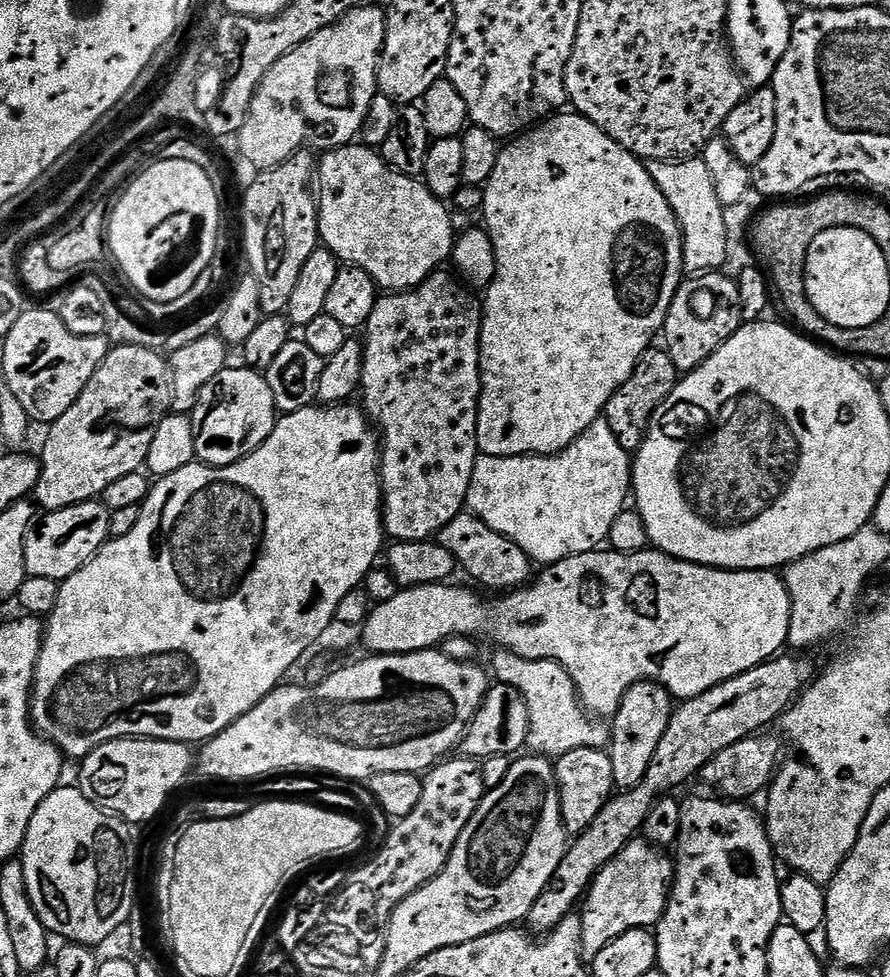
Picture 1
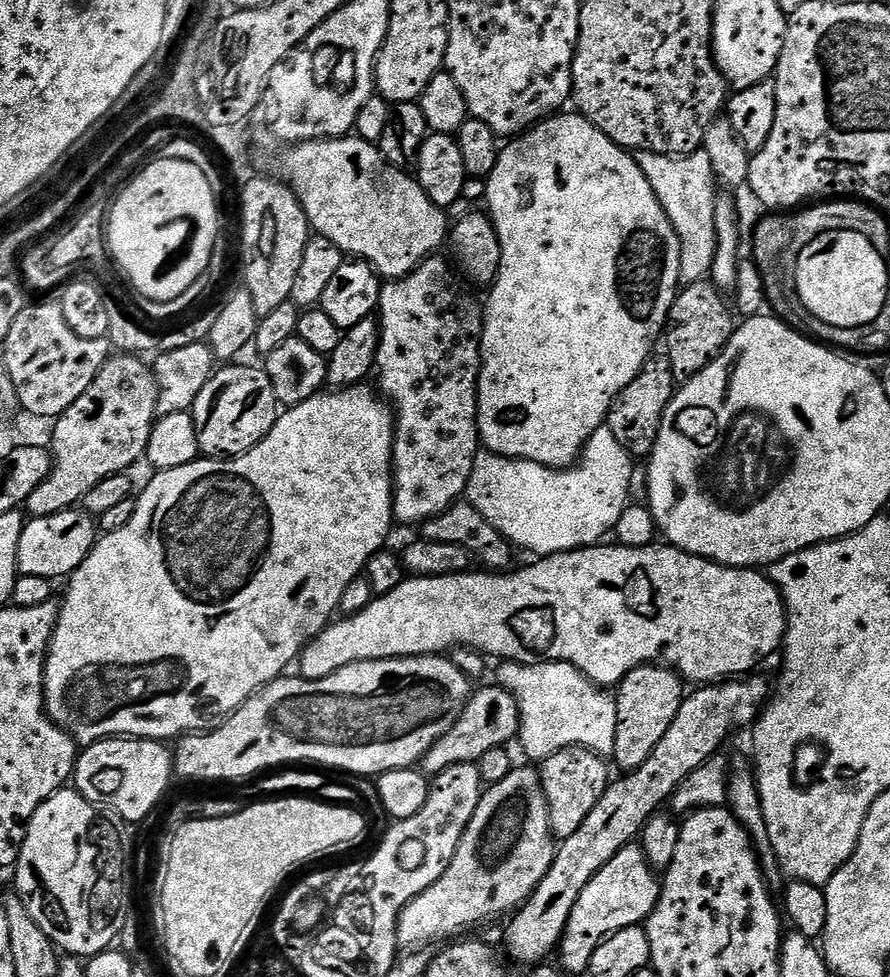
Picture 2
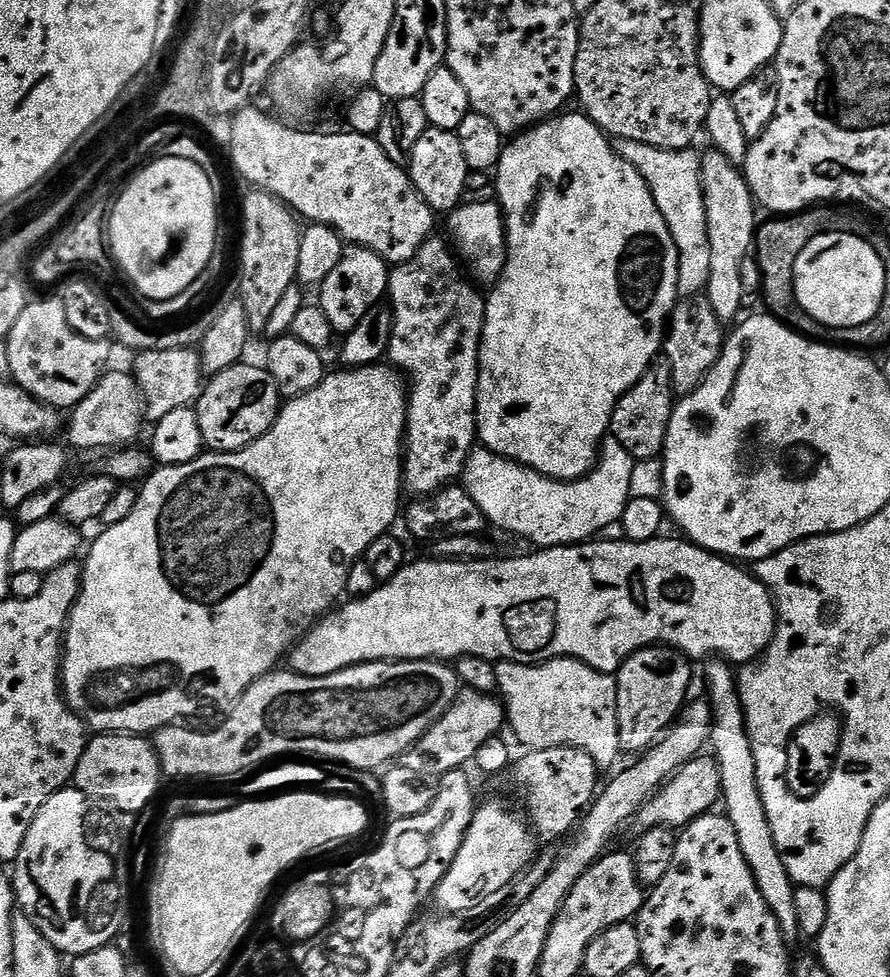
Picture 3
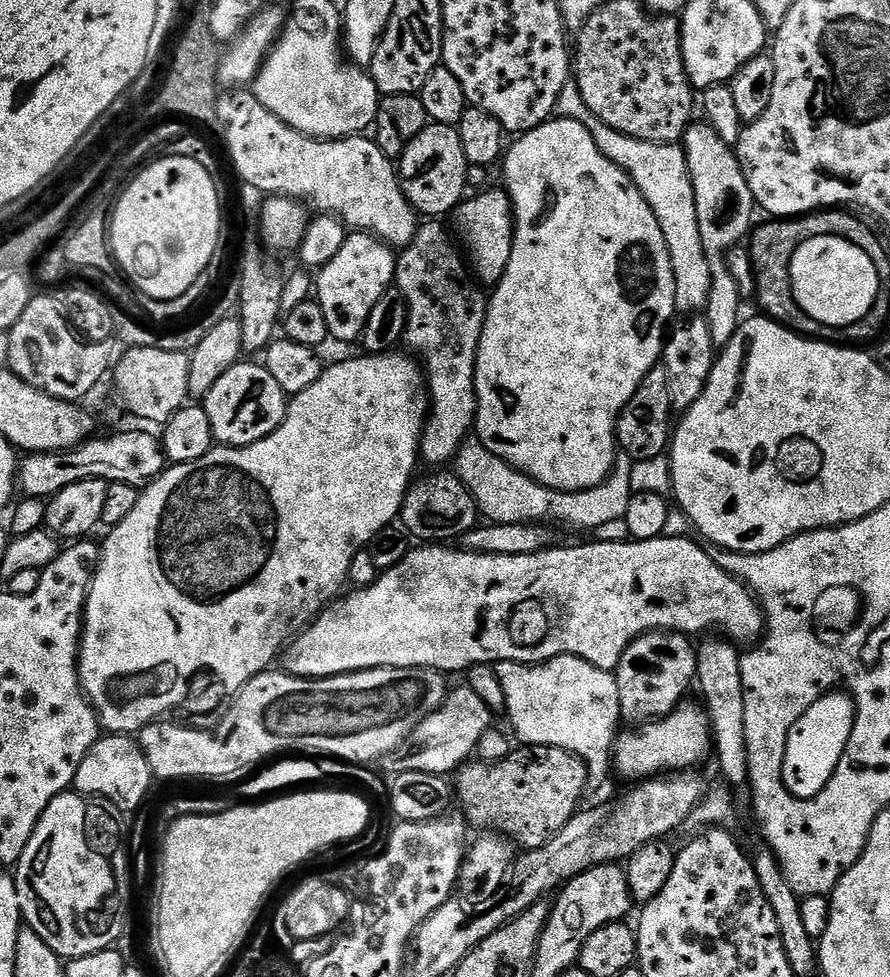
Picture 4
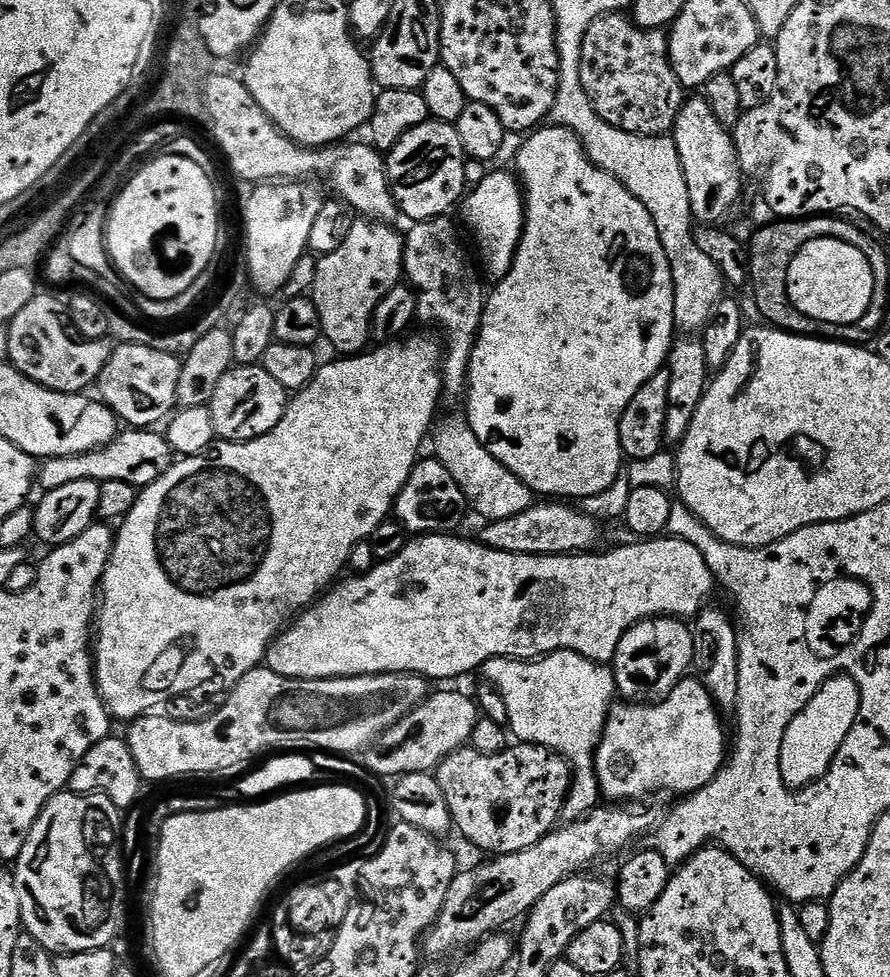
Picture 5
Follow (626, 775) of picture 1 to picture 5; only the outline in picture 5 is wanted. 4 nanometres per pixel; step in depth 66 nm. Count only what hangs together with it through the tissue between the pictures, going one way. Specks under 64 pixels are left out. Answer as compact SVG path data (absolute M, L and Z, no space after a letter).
M655 616L653 620L638 622L626 634L622 634L622 642L618 642L616 657L610 661L612 672L616 675L617 693L628 702L652 702L663 698L678 686L678 682L689 675L693 667L694 638L693 629L688 628L683 619L675 616Z

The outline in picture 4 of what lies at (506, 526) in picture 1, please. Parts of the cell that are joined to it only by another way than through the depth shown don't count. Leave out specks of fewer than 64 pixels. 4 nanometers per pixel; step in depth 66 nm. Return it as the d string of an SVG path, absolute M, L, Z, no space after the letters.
M479 439L465 440L454 461L455 475L466 486L466 490L474 498L479 515L485 521L494 524L565 524L568 528L577 528L580 532L588 532L591 528L604 528L607 524L623 521L626 506L630 506L630 498L634 490L630 486L630 470L634 461L629 456L617 455L616 465L607 480L585 492L555 492L537 480L510 467L502 458L498 458Z

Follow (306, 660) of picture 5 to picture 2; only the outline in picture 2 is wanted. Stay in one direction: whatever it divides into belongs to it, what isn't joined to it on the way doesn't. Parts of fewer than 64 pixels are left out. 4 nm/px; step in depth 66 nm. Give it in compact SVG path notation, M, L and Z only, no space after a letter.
M604 542L591 548L575 548L573 552L553 552L537 559L540 561L530 565L529 568L518 569L519 567L517 567L515 570L507 572L479 570L480 572L474 573L475 571L469 570L449 576L408 576L398 586L394 586L394 590L390 590L390 594L369 599L369 604L361 612L354 613L349 620L337 619L335 622L329 623L328 627L317 636L313 636L298 657L299 675L306 680L321 680L338 670L342 670L342 666L350 666L363 660L395 660L398 656L434 656L456 648L470 648L483 653L485 657L497 656L497 661L513 664L525 665L561 660L574 665L587 680L601 686L619 685L620 681L626 678L626 674L630 674L630 670L641 668L643 664L667 666L683 677L685 681L691 682L693 680L693 685L708 686L713 682L724 682L729 678L743 677L755 669L752 667L763 656L772 656L775 652L777 655L784 639L784 621L786 619L784 600L780 597L779 588L763 571L754 568L727 568L724 564L715 564L704 556L683 552L681 548L671 546L659 548L659 543L656 542L649 544L647 548L625 548L619 542L608 543Z

